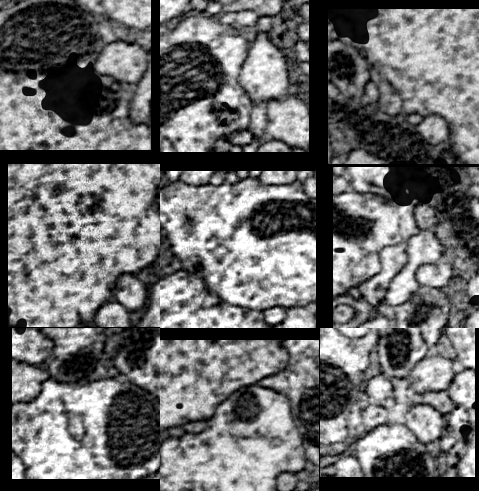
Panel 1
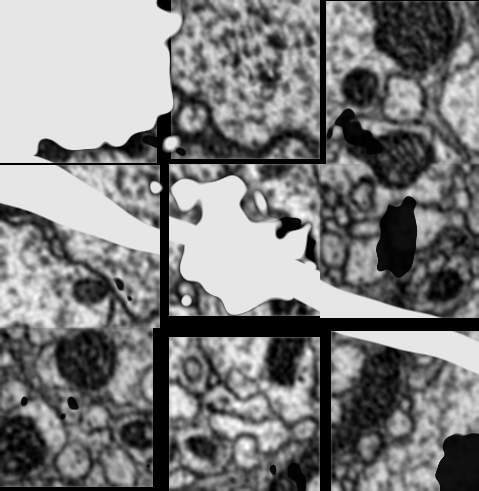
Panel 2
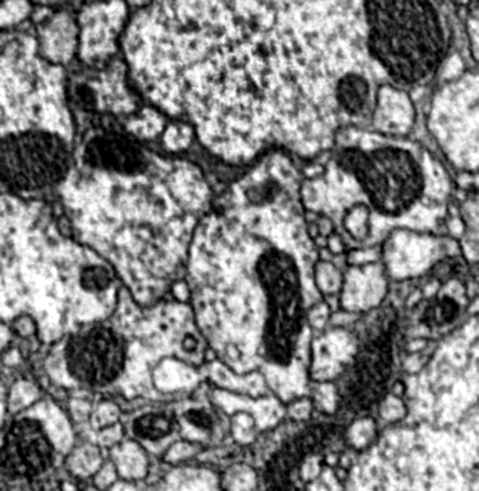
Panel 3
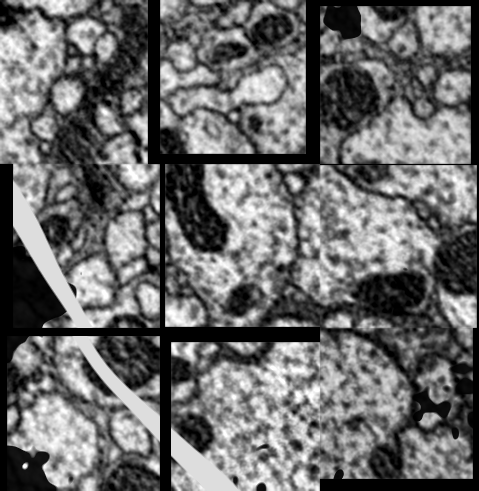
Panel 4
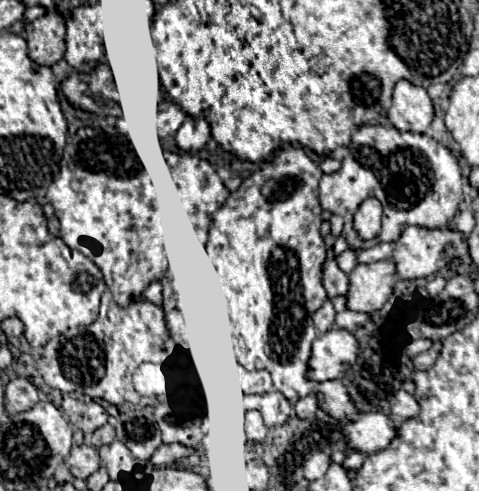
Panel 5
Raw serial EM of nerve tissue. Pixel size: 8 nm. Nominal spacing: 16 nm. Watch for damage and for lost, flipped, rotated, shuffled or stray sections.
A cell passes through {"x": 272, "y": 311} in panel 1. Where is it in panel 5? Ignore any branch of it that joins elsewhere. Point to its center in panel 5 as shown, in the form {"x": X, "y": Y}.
{"x": 154, "y": 293}

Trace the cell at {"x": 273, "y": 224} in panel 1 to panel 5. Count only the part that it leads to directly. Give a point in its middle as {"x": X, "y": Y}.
{"x": 261, "y": 273}

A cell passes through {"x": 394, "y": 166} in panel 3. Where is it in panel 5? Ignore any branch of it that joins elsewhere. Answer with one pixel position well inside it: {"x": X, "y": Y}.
{"x": 419, "y": 184}

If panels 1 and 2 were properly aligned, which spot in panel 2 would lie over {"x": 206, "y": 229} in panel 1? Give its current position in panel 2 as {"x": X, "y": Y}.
{"x": 272, "y": 187}

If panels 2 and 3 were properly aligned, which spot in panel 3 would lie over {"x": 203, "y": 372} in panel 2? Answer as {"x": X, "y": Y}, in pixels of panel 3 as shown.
{"x": 200, "y": 347}

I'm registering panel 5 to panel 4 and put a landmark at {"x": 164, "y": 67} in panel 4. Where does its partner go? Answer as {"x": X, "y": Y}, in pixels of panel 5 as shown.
{"x": 270, "y": 420}

